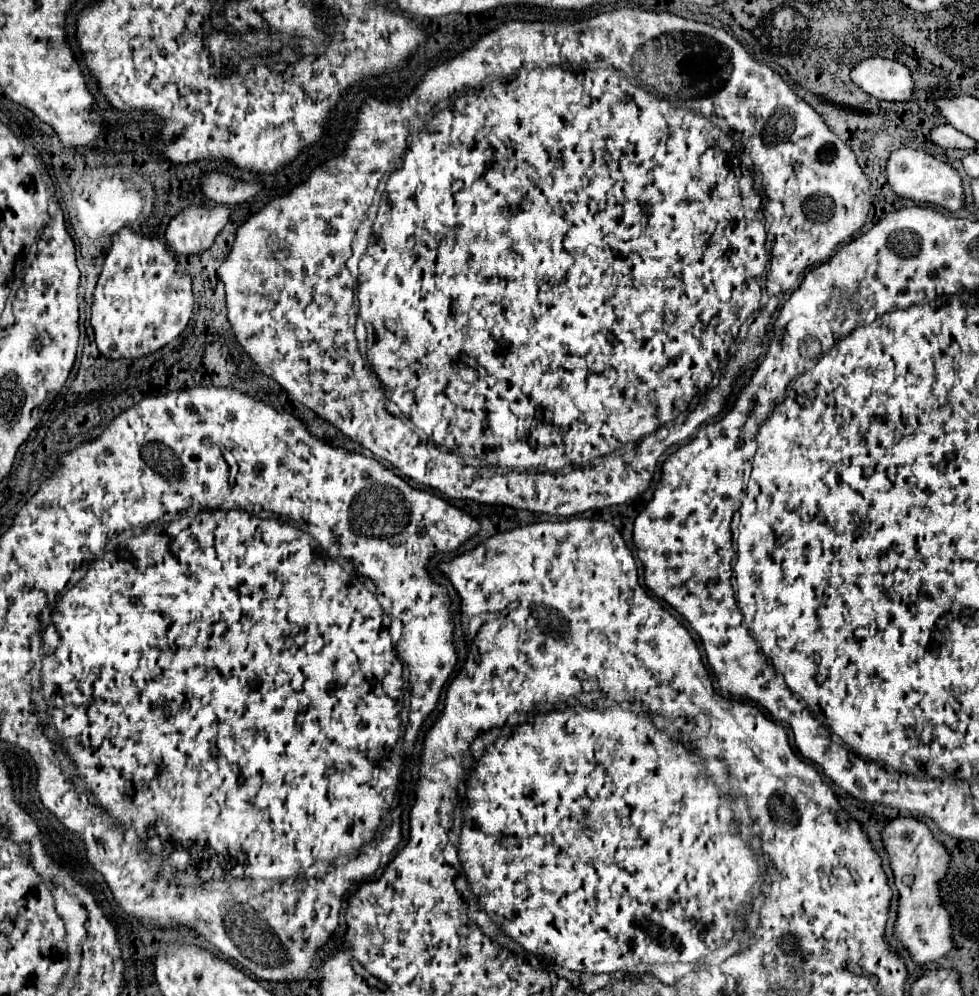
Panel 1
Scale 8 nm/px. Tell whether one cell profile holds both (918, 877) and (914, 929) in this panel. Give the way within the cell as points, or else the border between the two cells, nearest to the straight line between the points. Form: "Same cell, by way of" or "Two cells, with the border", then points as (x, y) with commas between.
Same cell, by way of (912, 898)

